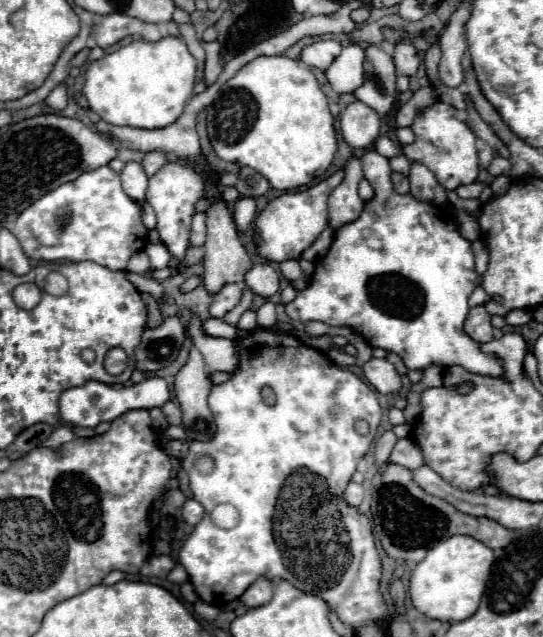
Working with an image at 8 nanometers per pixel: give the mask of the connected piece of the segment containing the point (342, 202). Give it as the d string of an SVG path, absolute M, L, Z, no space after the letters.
M352 158L346 162L346 176L344 182L330 194L328 200L328 218L330 228L336 232L340 226L354 222L360 218L364 210L364 202L358 196L358 182L362 180L362 166L358 158Z

